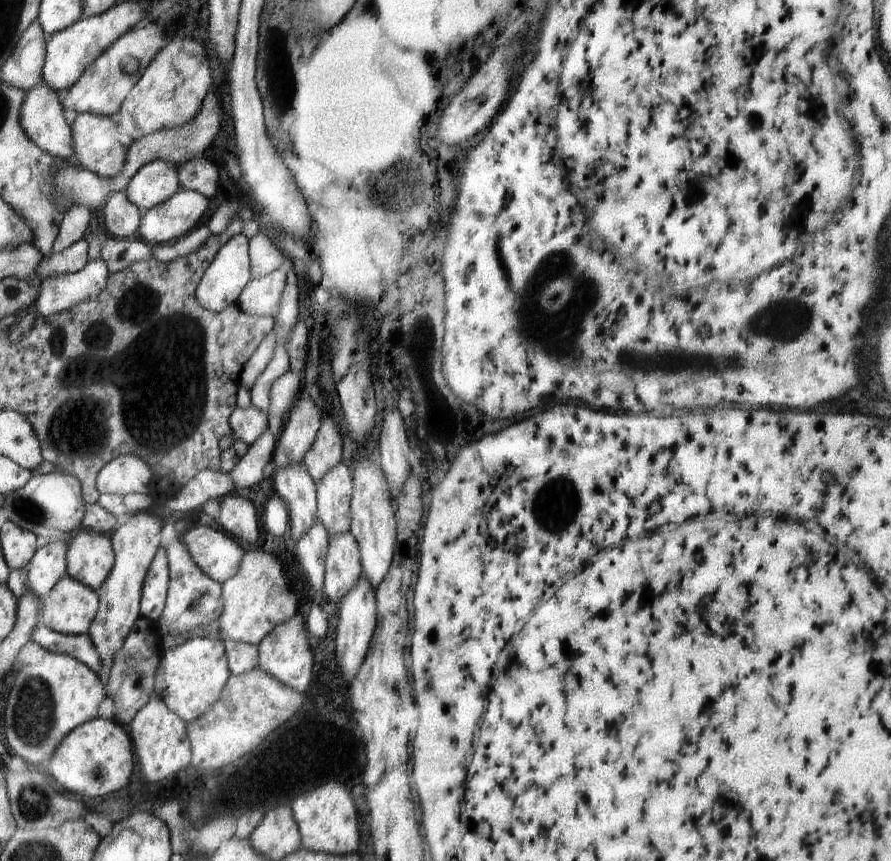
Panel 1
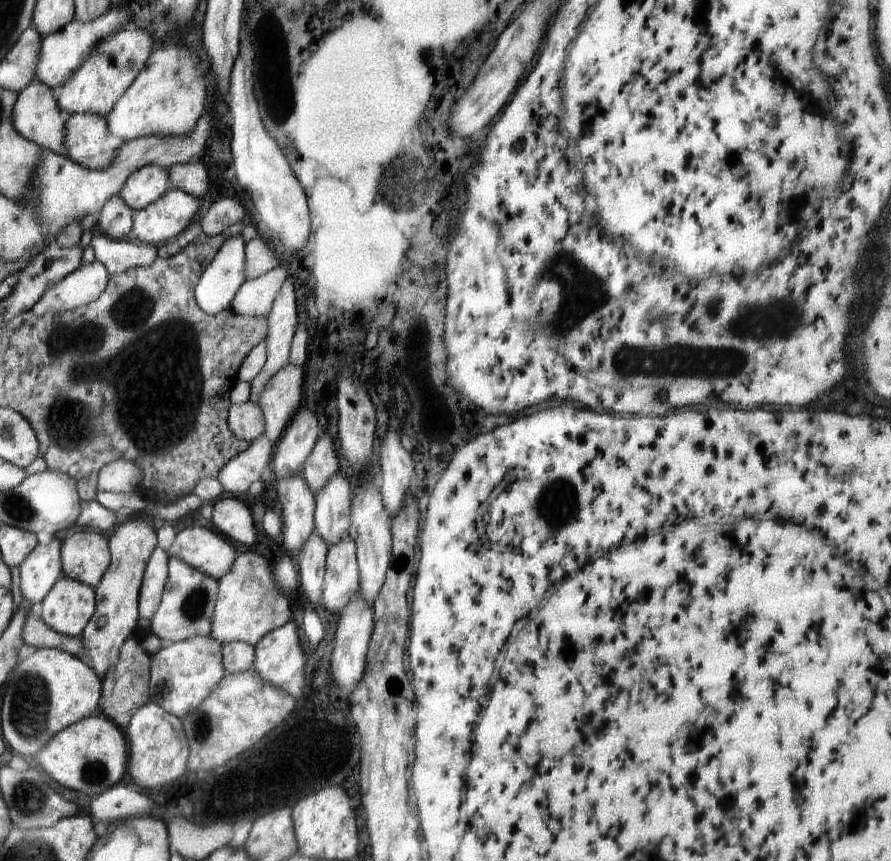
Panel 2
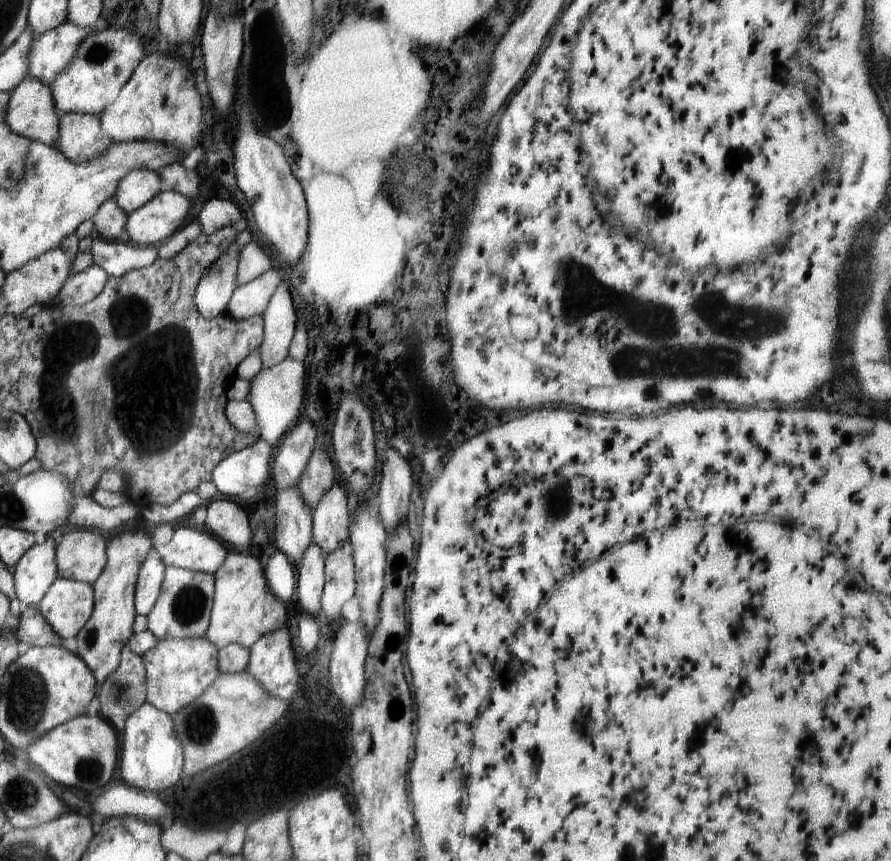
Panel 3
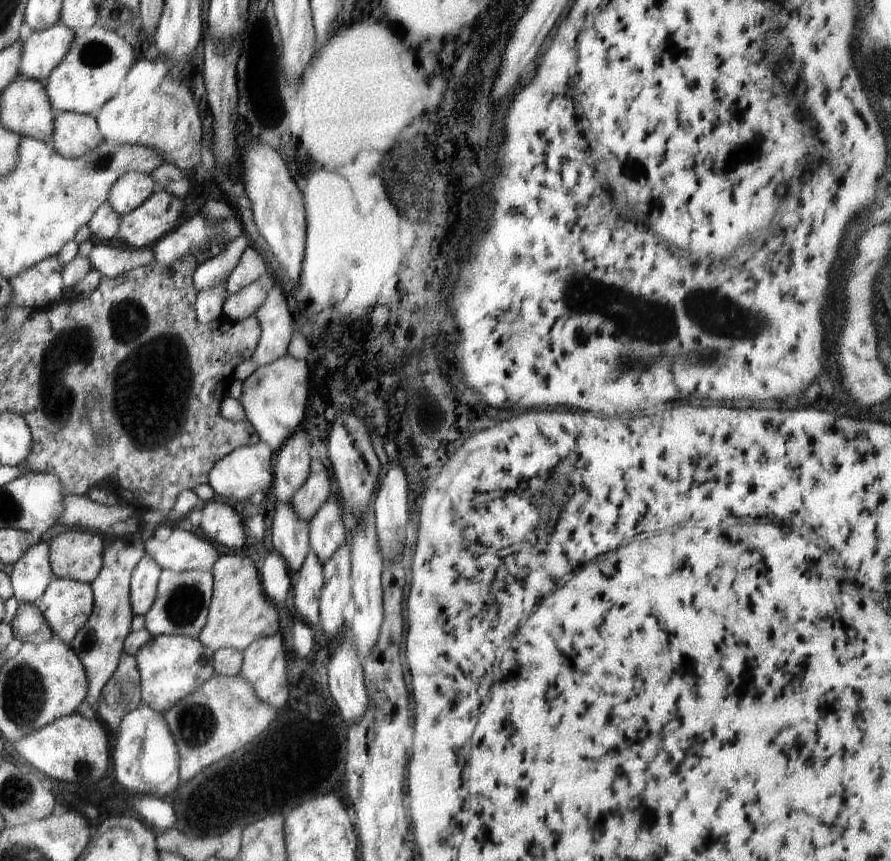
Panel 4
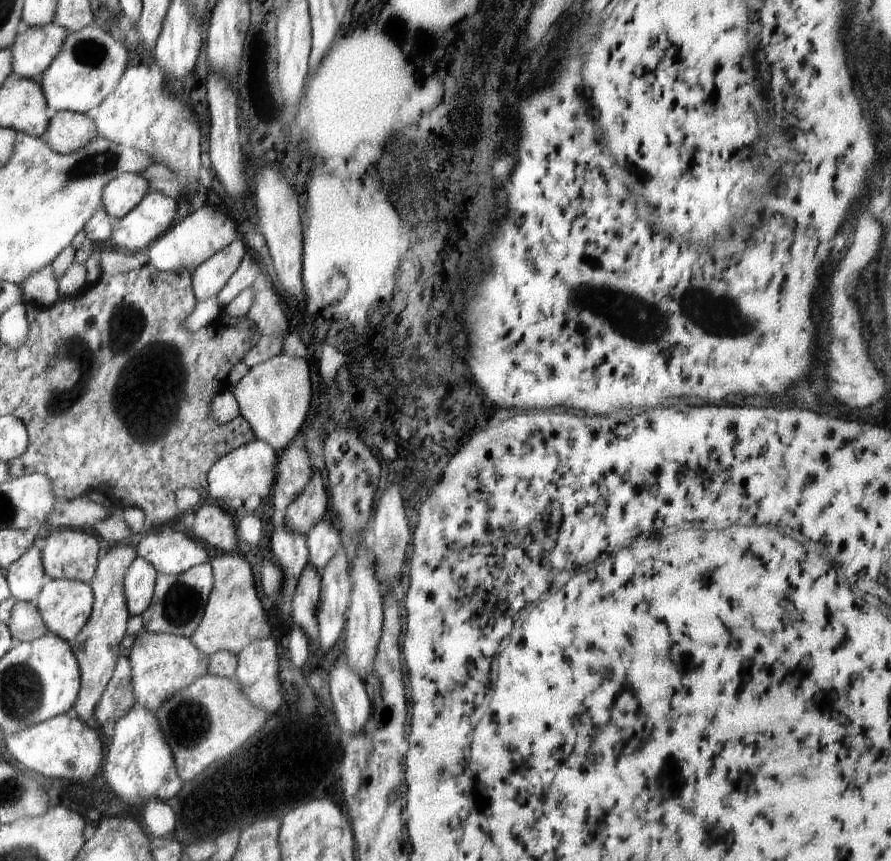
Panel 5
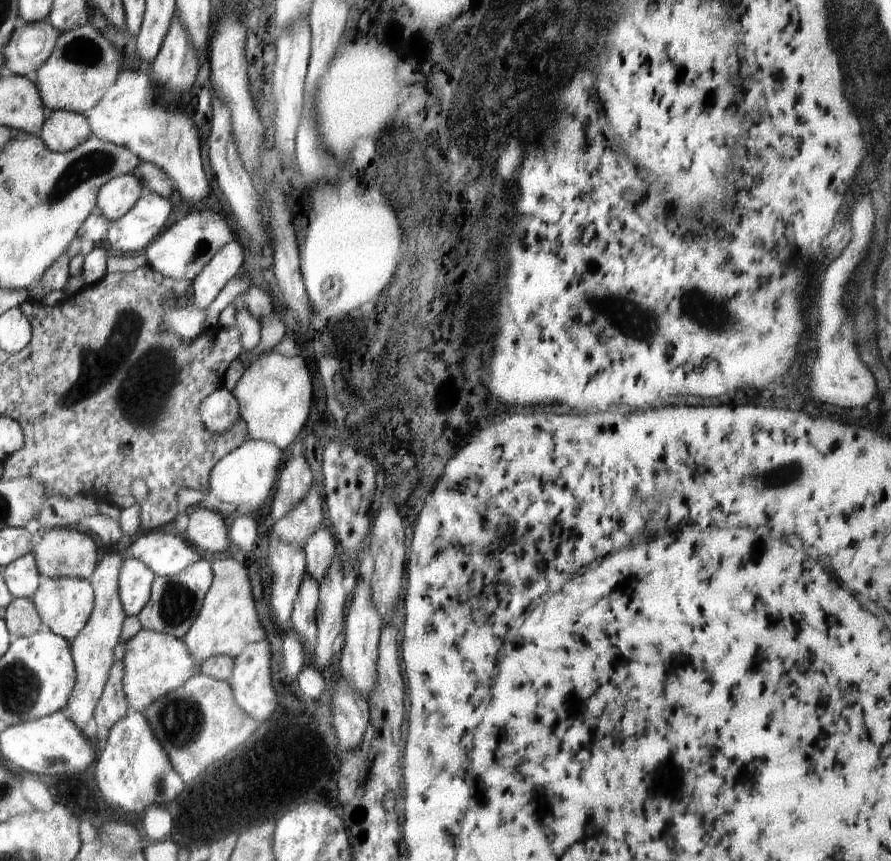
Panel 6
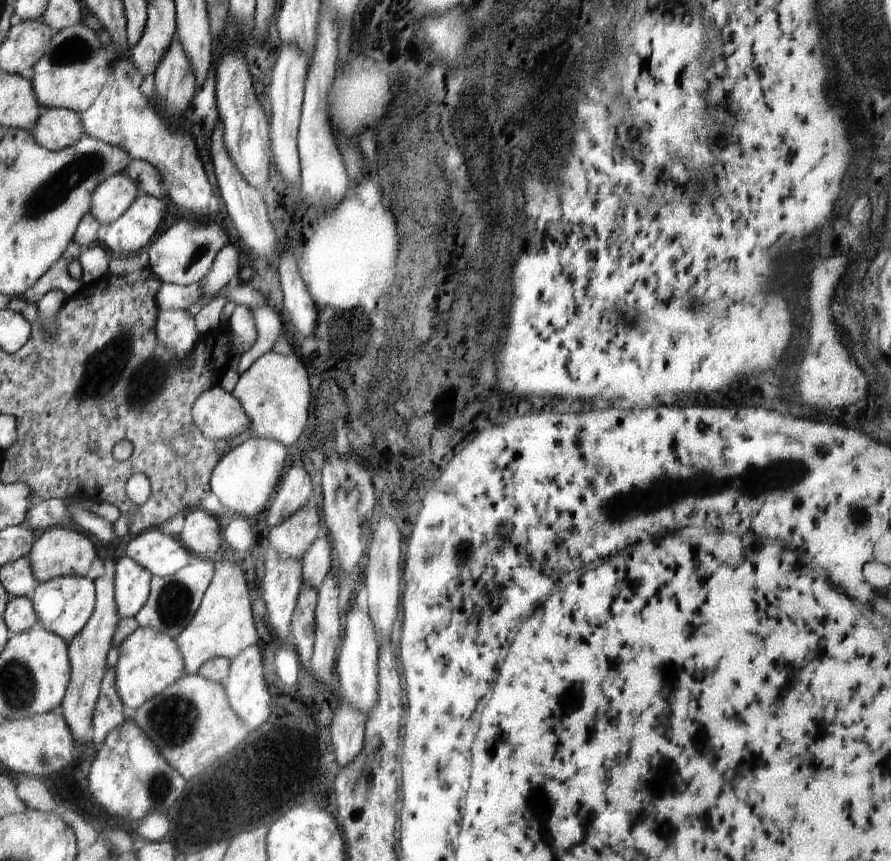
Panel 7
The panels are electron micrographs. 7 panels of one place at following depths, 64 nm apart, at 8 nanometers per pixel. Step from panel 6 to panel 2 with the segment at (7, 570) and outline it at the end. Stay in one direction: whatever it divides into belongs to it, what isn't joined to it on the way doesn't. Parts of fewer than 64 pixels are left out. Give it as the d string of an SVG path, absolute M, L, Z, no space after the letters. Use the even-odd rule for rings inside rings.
M55 539L50 544L38 543L37 548L26 556L19 566L20 594L25 602L32 605L44 601L64 576L61 552L61 544Z

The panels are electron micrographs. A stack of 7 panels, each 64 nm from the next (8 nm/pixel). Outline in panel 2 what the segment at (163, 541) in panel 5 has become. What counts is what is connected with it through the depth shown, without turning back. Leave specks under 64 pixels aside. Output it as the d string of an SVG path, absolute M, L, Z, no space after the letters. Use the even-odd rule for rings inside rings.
M201 524L180 530L167 554L214 580L222 578L236 560L236 552L226 537Z

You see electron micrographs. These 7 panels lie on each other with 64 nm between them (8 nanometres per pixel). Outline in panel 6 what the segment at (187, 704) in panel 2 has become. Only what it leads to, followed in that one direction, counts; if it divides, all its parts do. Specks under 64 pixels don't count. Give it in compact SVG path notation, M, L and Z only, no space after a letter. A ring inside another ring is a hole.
M142 627L136 636L125 643L122 664L126 672L122 678L122 686L129 699L129 712L144 712L152 702L180 688L200 672L201 663L192 658L190 650L181 639Z

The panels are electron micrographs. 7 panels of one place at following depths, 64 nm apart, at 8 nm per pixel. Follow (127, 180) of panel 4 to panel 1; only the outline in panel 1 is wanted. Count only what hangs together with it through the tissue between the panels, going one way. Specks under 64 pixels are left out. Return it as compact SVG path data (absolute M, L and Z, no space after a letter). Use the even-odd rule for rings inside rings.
M158 160L142 166L124 192L130 203L145 212L170 200L180 188L177 165Z

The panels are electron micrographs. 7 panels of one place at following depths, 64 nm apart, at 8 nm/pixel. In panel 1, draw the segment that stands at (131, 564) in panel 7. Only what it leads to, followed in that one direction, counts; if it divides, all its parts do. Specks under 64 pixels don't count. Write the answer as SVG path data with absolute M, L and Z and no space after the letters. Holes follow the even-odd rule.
M158 548L157 557L150 565L148 576L145 578L144 592L142 593L142 616L156 621L164 610L168 594L169 568L167 550Z

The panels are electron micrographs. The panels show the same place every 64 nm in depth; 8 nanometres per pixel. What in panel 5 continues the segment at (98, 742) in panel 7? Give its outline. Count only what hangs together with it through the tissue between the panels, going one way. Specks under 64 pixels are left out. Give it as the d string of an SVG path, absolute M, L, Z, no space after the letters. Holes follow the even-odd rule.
M122 656L118 658L117 669L97 706L96 720L107 740L113 736L114 725L136 706L135 702L133 667L130 666L130 658Z

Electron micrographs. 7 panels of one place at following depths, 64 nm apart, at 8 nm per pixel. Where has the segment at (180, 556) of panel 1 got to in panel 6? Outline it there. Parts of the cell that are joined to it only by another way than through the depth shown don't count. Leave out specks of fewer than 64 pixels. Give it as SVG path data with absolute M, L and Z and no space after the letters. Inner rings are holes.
M202 558L174 576L155 575L150 600L137 616L140 624L146 630L161 632L178 639L184 638L202 610L202 603L210 586L212 586L212 579L211 562Z

